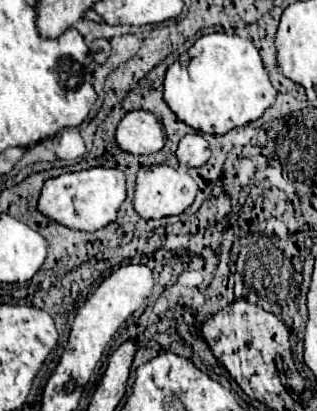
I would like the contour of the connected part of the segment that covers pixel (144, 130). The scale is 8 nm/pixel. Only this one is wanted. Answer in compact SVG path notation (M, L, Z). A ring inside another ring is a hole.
M142 109L126 113L116 129L116 143L126 153L156 153L164 147L164 141L166 133L162 121Z

